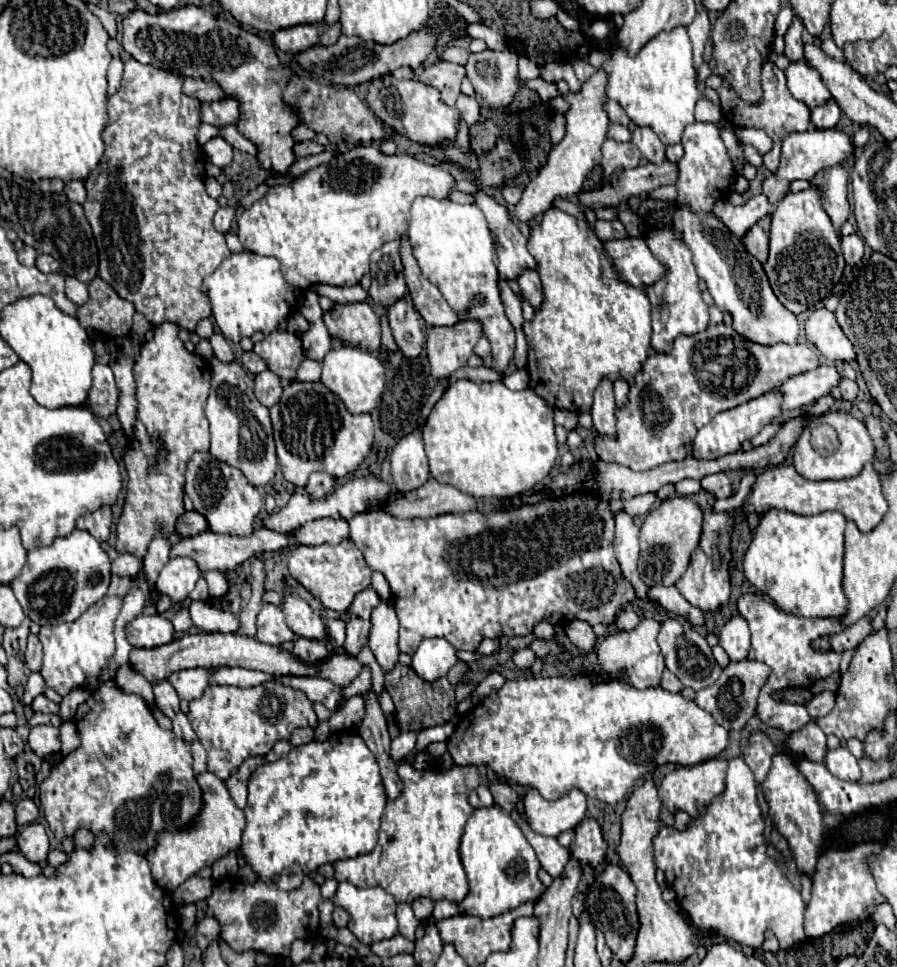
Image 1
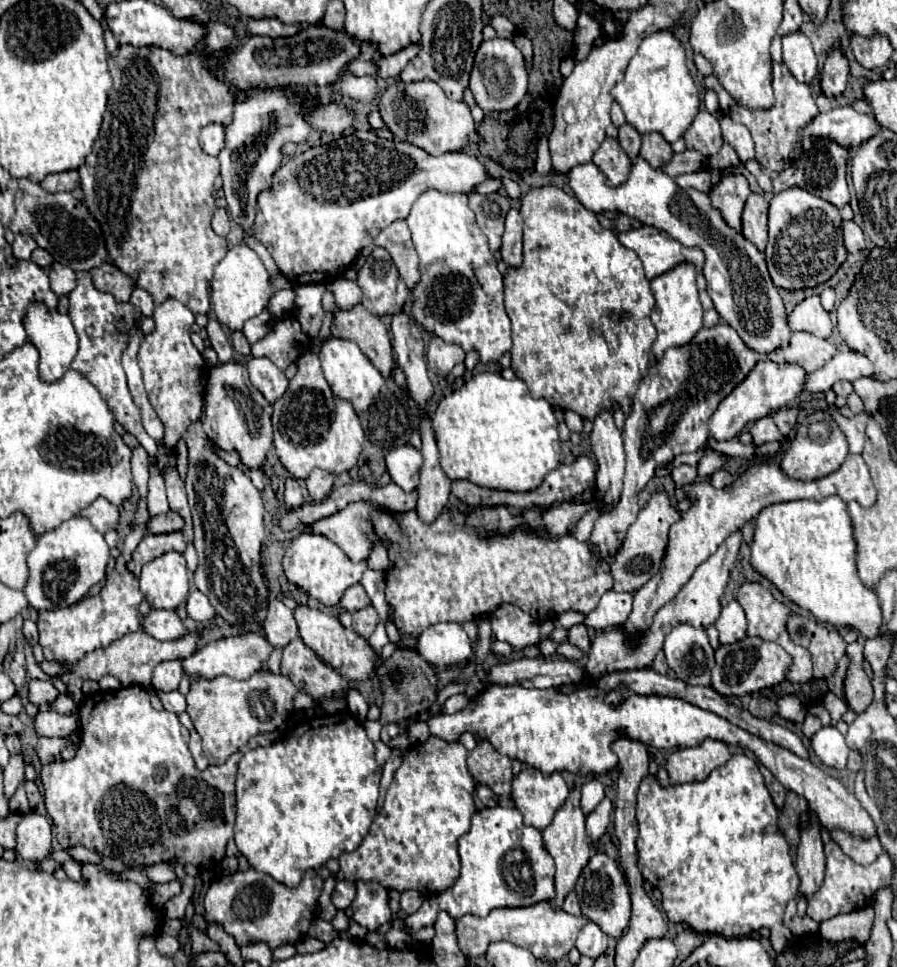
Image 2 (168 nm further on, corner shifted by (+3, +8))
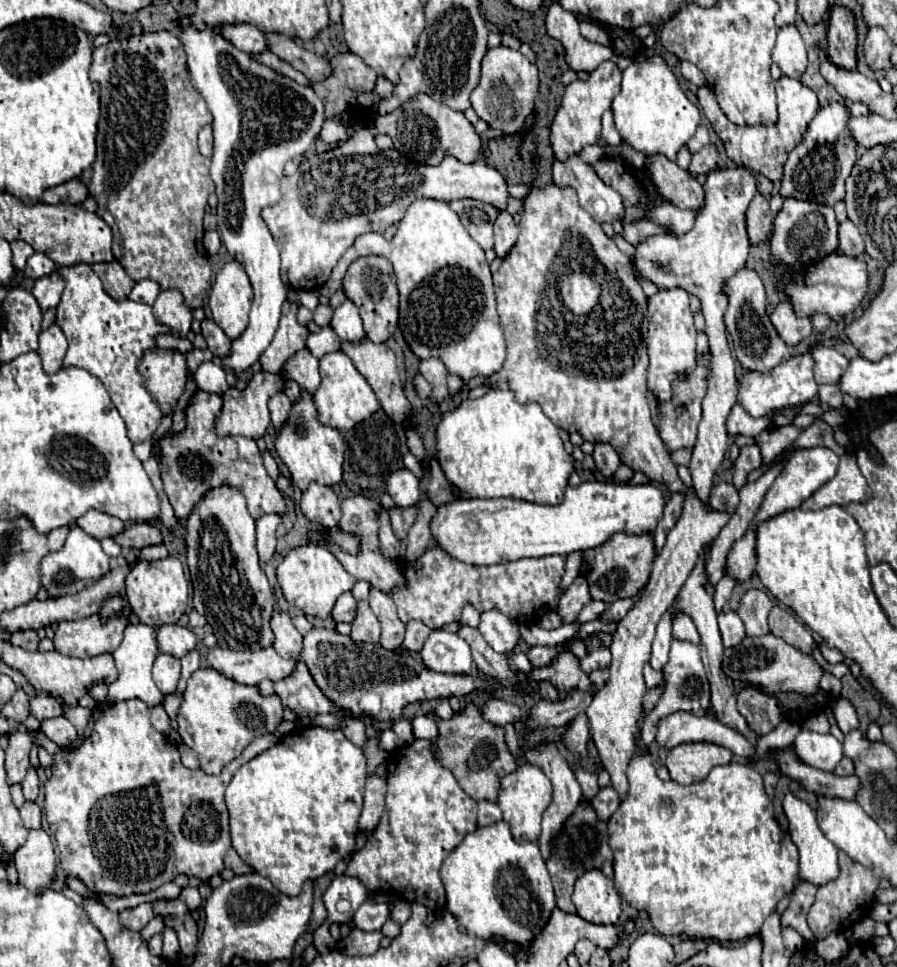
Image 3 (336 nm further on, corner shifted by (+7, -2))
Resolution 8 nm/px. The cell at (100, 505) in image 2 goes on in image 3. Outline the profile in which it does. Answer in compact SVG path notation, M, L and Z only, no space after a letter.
M99 510L85 512L81 518L77 518L77 526L83 528L89 536L93 536L97 540L115 536L125 528L125 524L119 518L113 518L105 512L99 512Z

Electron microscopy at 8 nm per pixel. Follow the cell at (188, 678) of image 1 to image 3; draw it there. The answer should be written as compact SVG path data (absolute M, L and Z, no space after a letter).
M215 646L209 650L209 666L241 684L257 686L265 678L277 682L291 676L297 662L281 658L273 648L259 652L237 652Z

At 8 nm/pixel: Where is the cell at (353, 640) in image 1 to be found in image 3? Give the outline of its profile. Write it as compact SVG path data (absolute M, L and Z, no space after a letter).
M359 600L357 602L357 616L351 622L351 638L355 642L371 642L377 644L379 642L379 634L381 634L381 626L377 616L373 614L373 610L369 608L367 600Z

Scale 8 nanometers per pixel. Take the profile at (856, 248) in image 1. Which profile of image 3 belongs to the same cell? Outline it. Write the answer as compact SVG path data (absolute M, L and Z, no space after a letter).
M851 220L839 224L839 250L849 256L861 256L865 252L863 238Z

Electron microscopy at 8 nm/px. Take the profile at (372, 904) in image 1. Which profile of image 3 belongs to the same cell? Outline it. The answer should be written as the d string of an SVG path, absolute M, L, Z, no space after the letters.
M367 898L359 910L353 916L353 924L359 930L371 932L371 930L381 930L381 926L389 918L389 906L387 904L377 904L373 898Z

